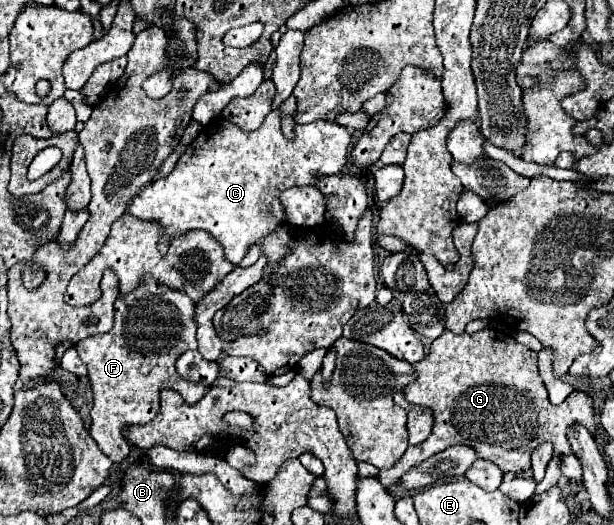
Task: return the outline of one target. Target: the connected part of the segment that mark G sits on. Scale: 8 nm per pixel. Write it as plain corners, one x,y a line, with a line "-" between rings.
483,329
473,335
445,331
431,343
429,355
413,363
413,369
417,379
405,385
403,393
409,403
433,411
433,433
421,445
407,447
397,465
379,473
379,481
385,487
395,485
411,467
457,443
469,445
479,459
493,461
505,473
525,473
531,469
533,449
543,441
555,445
555,455
571,453
567,429
573,423
595,433
591,397
575,391
561,405
551,405
537,371
537,353
495,329

